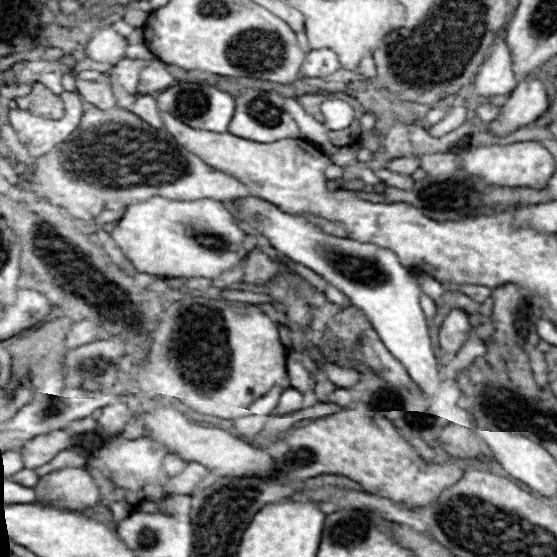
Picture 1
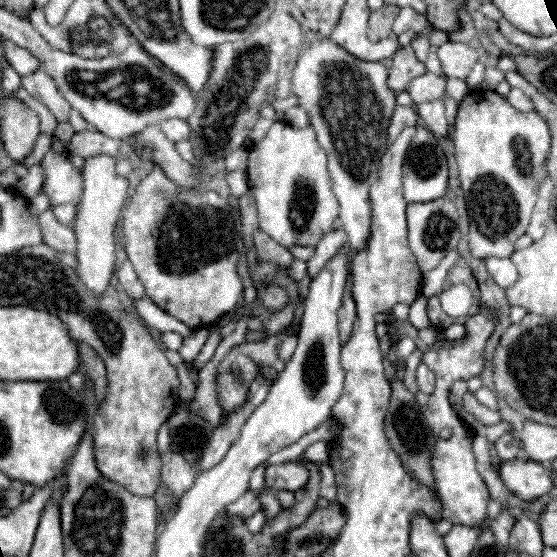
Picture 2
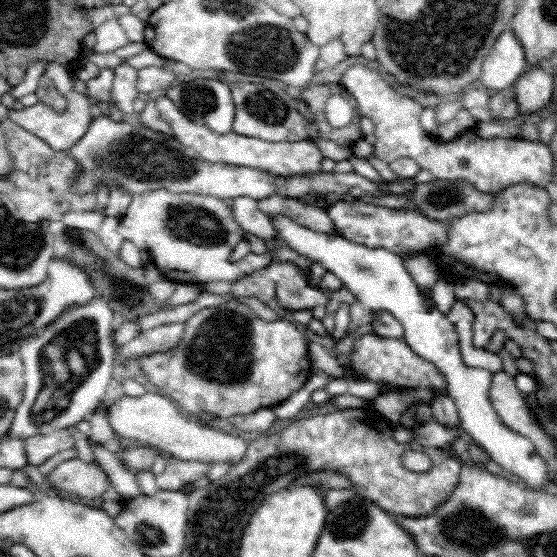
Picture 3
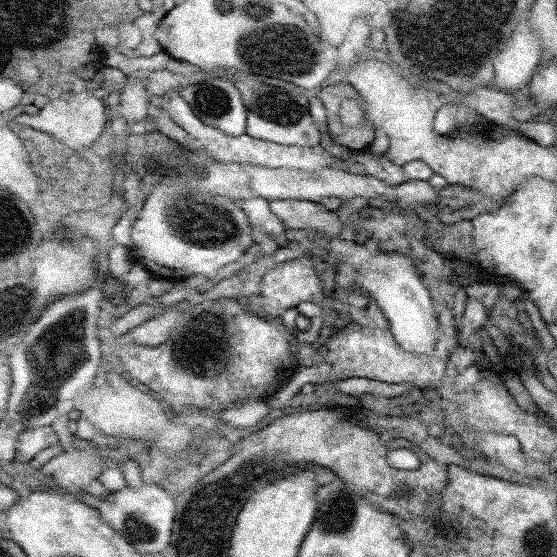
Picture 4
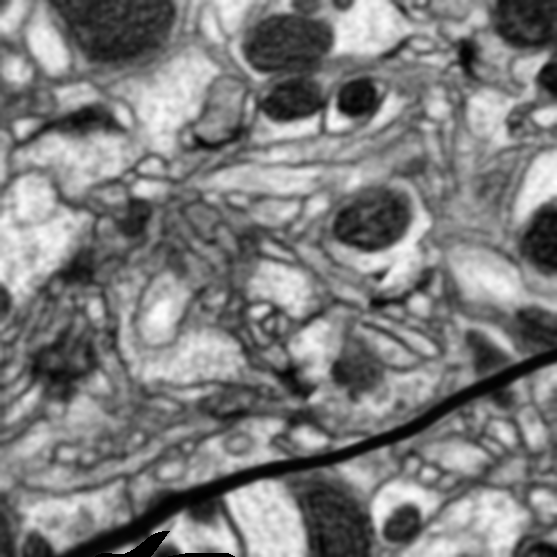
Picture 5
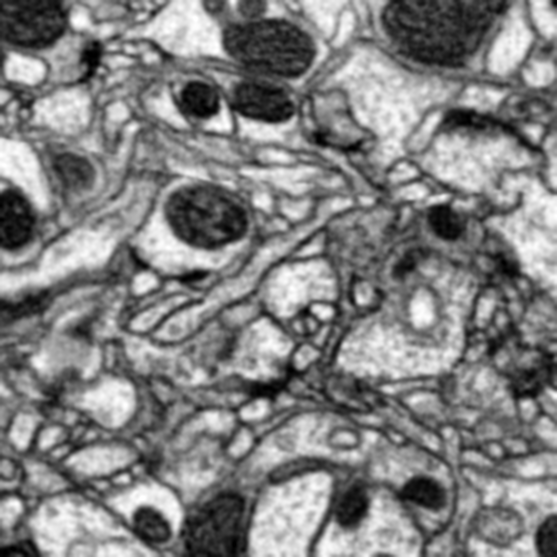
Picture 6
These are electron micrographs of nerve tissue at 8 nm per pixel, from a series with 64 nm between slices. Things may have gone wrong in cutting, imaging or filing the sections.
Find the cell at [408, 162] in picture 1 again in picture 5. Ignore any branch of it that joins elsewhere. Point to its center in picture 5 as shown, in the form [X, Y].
[153, 166]

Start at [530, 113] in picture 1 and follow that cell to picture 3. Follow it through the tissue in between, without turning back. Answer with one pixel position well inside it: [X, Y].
[533, 90]

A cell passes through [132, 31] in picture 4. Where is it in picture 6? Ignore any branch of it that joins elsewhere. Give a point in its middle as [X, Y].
[218, 17]

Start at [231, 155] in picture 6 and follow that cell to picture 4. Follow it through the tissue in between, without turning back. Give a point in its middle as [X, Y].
[166, 125]

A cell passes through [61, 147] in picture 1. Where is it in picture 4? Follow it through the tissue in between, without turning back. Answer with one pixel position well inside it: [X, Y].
[158, 161]

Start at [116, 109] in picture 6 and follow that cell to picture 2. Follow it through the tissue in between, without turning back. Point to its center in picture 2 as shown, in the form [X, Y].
[427, 87]

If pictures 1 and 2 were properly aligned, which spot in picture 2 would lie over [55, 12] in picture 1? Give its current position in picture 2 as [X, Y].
[469, 2]

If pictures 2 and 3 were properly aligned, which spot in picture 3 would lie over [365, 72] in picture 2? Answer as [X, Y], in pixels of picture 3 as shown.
[94, 131]

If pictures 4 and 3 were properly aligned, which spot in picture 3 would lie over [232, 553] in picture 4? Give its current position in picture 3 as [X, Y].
[245, 556]

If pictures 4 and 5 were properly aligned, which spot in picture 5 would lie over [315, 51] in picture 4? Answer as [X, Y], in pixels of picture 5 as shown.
[251, 45]

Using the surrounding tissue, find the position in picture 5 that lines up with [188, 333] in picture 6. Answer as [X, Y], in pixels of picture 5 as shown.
[376, 356]

